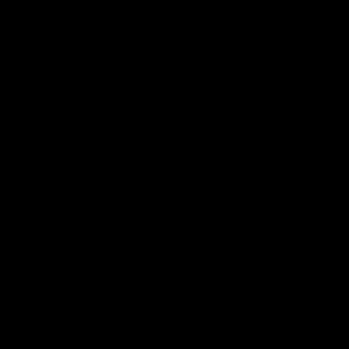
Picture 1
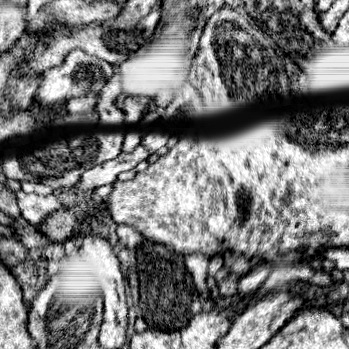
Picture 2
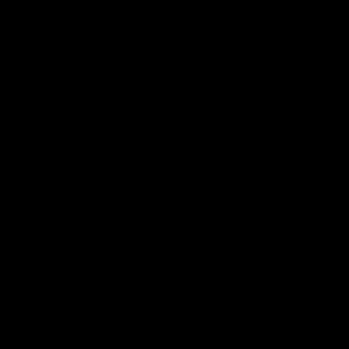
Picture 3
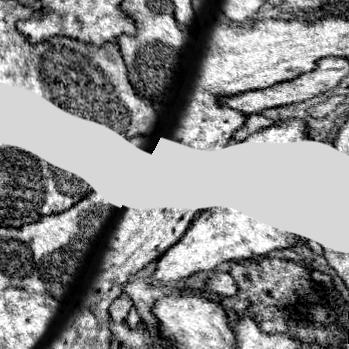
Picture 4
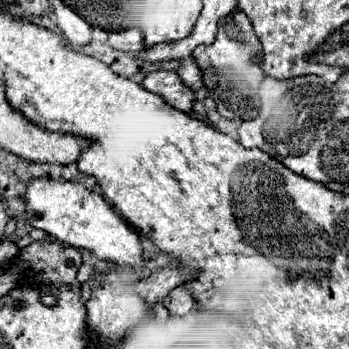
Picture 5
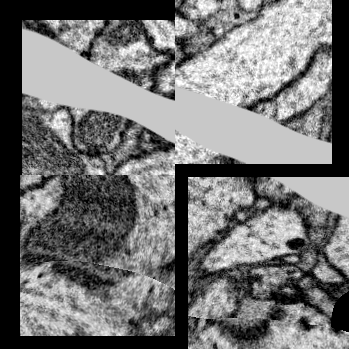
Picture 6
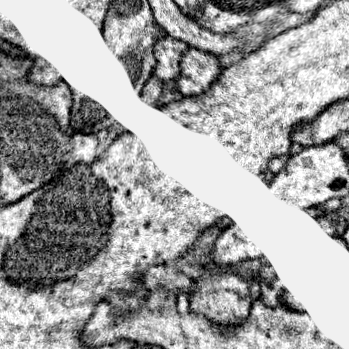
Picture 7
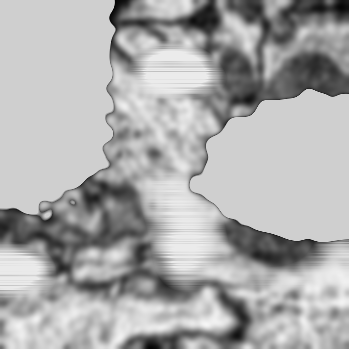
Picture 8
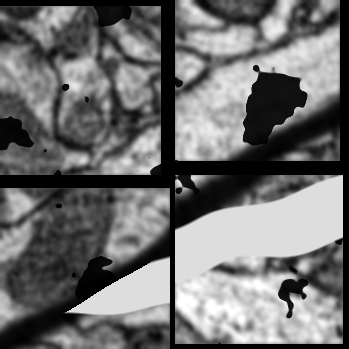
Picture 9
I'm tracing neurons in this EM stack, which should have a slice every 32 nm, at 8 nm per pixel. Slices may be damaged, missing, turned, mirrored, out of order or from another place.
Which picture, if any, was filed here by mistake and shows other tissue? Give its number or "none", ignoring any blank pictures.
2

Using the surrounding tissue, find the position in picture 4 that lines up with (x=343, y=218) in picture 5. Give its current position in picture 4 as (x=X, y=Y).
(x=23, y=245)

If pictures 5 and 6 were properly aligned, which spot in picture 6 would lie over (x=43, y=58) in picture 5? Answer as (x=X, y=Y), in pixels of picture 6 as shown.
(x=277, y=29)

